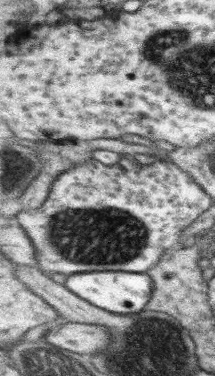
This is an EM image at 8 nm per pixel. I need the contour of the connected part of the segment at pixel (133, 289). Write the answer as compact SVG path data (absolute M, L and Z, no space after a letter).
M95 271L70 275L65 284L71 292L80 296L86 302L94 304L106 312L117 315L129 315L146 311L155 292L155 282L147 273L125 271Z

